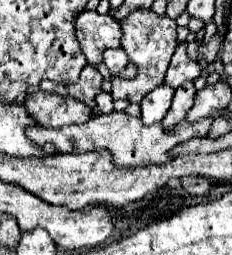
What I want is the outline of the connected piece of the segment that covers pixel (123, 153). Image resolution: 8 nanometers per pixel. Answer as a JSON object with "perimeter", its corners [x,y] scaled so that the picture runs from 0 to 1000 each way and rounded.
{"perimeter":[[[483,439],[483,447],[397,455],[362,486],[284,494],[259,510],[190,510],[181,494],[121,494],[112,533],[164,573],[190,573],[198,557],[233,557],[241,596],[259,596],[259,604],[293,604],[293,596],[353,604],[353,596],[457,580],[483,604],[483,627],[509,659],[586,659],[586,651],[724,635],[733,627],[724,596],[750,573],[793,565],[802,549],[845,541],[845,533],[888,533],[905,510],[905,486],[914,486],[914,471],[871,471],[871,486],[819,486],[819,494],[784,478],[784,486],[767,486],[767,502],[750,502],[750,518],[716,518],[690,502],[690,478],[629,502],[603,463],[569,463],[543,439]]]}

